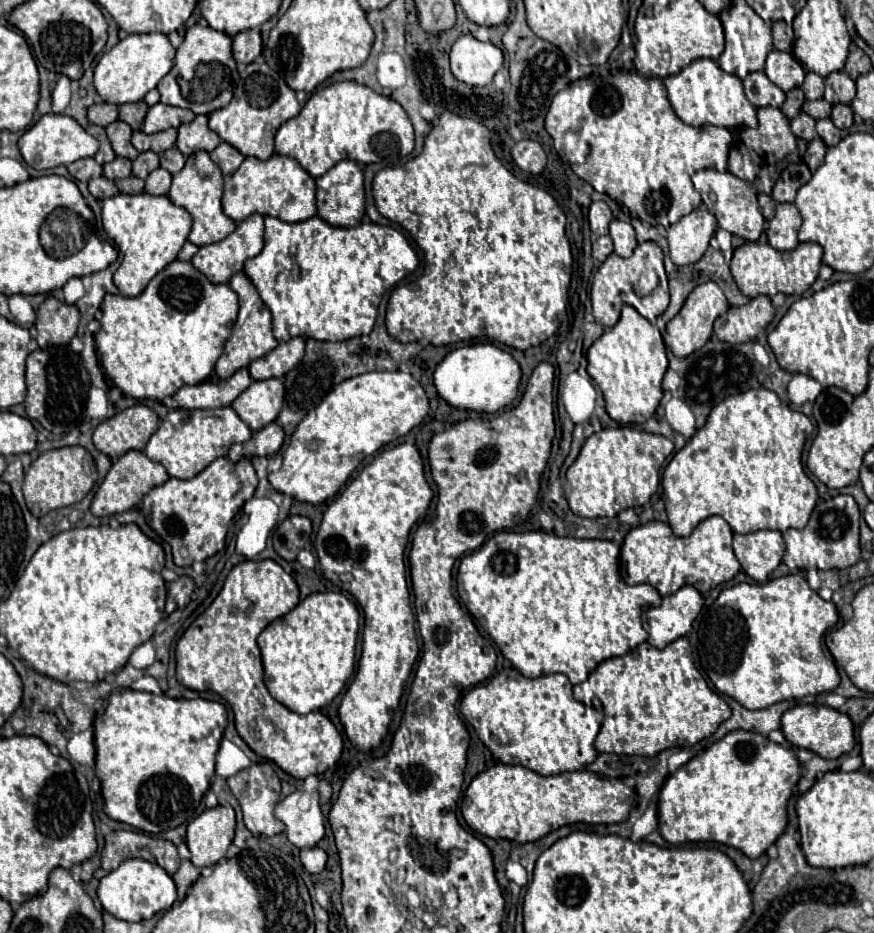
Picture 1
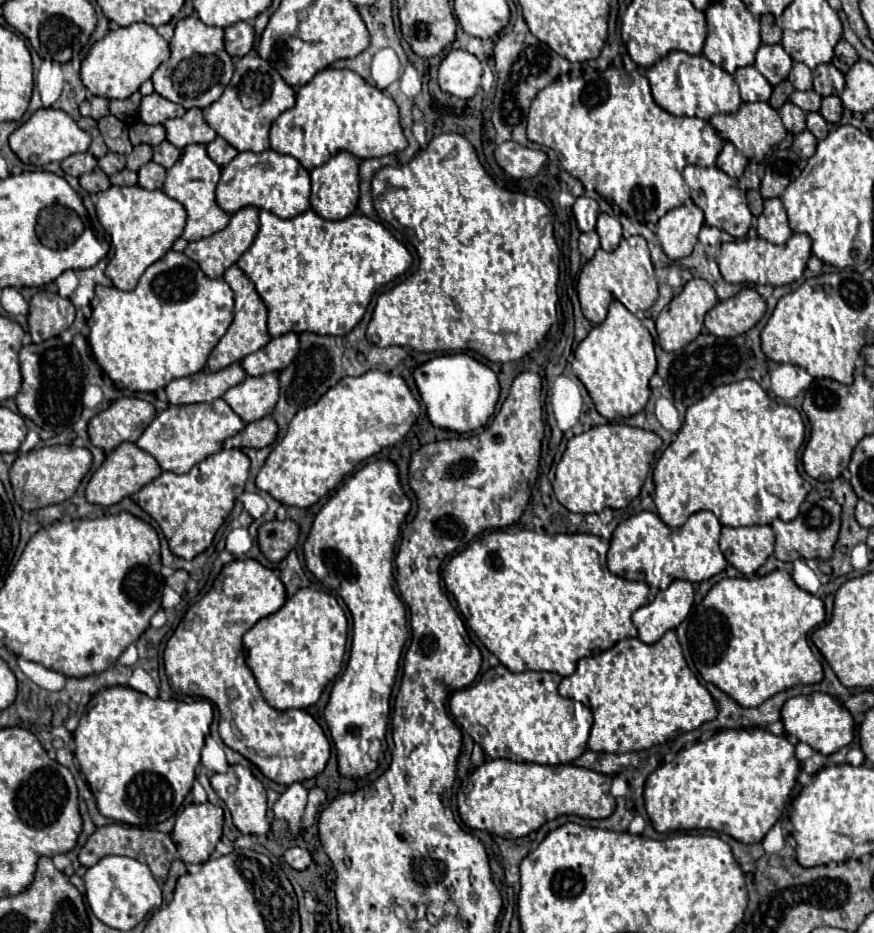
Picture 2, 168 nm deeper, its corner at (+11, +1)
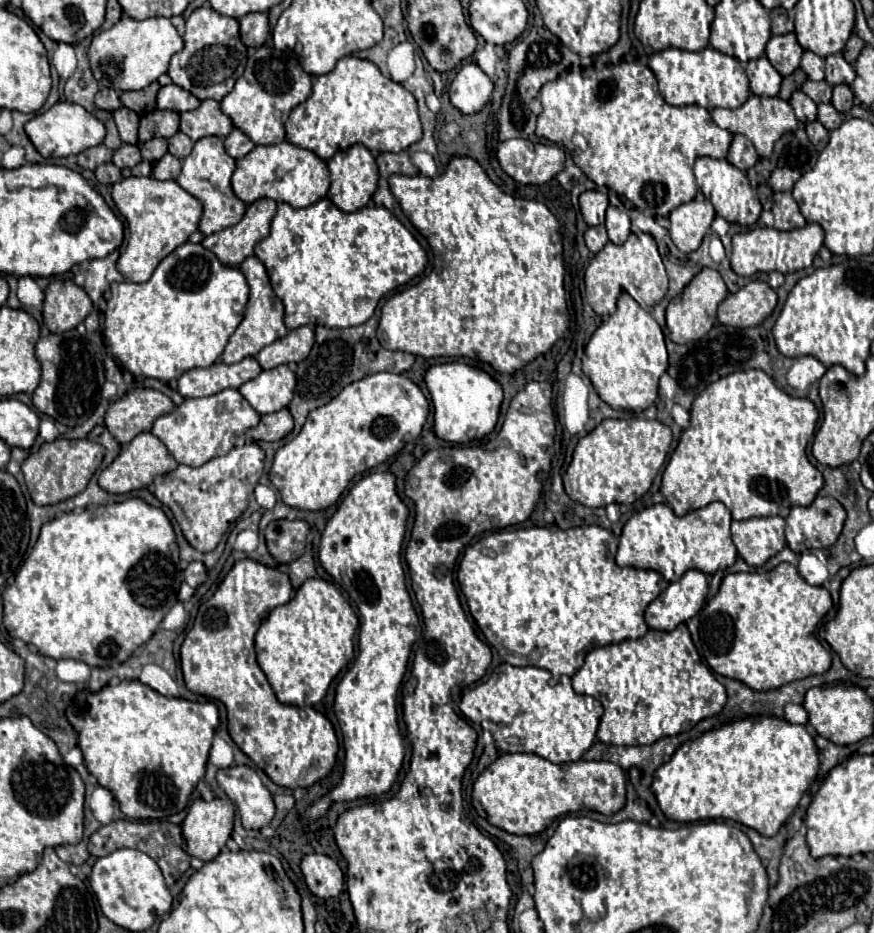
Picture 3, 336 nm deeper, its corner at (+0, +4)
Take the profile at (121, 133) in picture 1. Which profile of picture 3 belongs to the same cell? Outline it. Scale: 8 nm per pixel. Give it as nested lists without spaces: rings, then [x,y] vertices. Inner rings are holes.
[[[120,107],[118,111],[114,111],[114,121],[118,125],[120,131],[120,139],[124,143],[138,143],[138,115],[132,109]]]

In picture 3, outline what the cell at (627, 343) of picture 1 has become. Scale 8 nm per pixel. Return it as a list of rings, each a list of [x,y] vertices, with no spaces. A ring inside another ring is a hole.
[[[626,291],[618,297],[618,309],[592,335],[586,345],[588,361],[584,373],[592,381],[596,393],[612,409],[640,413],[648,409],[658,397],[658,379],[668,369],[668,353],[664,333],[652,315],[642,309]]]

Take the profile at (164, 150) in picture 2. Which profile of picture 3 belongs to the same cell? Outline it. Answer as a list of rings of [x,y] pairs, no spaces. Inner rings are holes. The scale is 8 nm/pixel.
[[[178,131],[174,137],[168,139],[168,151],[170,151],[174,157],[178,157],[178,159],[188,157],[190,151],[192,151],[192,147],[194,147],[192,139],[190,139],[188,135],[184,135],[182,131]]]

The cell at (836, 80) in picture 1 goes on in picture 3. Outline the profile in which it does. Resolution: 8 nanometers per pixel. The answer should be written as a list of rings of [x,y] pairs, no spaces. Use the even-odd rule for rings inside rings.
[[[836,53],[836,55],[828,55],[824,61],[828,61],[826,63],[826,81],[830,83],[830,85],[840,85],[840,83],[852,83],[854,81],[854,67],[840,55],[840,53]]]

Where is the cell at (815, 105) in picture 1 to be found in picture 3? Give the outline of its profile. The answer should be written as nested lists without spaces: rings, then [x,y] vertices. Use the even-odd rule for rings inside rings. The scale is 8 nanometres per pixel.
[[[808,79],[808,81],[804,81],[802,91],[816,103],[830,103],[830,99],[832,99],[832,85],[828,85],[826,81]]]

